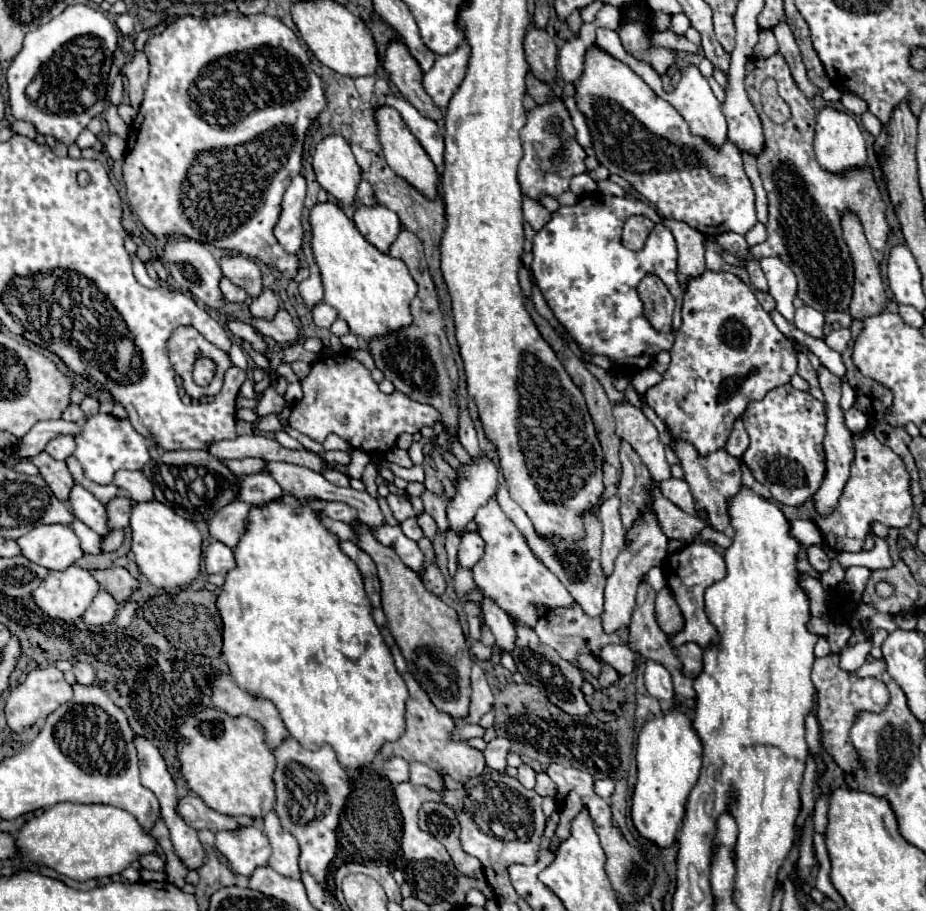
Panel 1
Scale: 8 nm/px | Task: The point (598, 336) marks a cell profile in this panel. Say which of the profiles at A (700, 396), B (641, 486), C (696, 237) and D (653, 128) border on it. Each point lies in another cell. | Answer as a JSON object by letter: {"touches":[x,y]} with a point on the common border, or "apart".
{"A":{"touches":[680,311]},"B":"apart","C":{"touches":[676,251]},"D":{"touches":[652,205]}}

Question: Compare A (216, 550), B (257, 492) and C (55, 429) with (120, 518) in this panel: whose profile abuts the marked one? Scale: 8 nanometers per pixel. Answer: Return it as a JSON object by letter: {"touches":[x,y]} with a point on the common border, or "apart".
{"A":"apart","B":"apart","C":"apart"}

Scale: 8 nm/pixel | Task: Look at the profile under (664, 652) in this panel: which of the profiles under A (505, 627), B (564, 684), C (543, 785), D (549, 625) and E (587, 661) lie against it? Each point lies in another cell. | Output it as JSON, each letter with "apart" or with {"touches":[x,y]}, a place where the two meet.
{"A":"apart","B":"apart","C":"apart","D":{"touches":[628,635]},"E":"apart"}

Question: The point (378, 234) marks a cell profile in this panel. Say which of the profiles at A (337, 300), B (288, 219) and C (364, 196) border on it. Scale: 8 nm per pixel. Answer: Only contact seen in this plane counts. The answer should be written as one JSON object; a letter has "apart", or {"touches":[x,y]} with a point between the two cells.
{"A":{"touches":[365,237]},"B":"apart","C":{"touches":[366,204]}}

